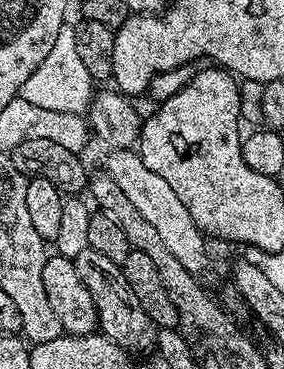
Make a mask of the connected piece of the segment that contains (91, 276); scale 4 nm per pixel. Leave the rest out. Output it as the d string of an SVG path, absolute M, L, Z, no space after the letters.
M88 247L73 260L73 268L79 273L83 285L87 285L91 301L95 301L100 334L107 336L124 351L152 352L157 342L158 328L154 327L151 317L143 313L143 305L139 305L139 297L135 297L131 285L126 281L122 264L111 261L108 257L103 257L103 253L95 253L95 249Z

